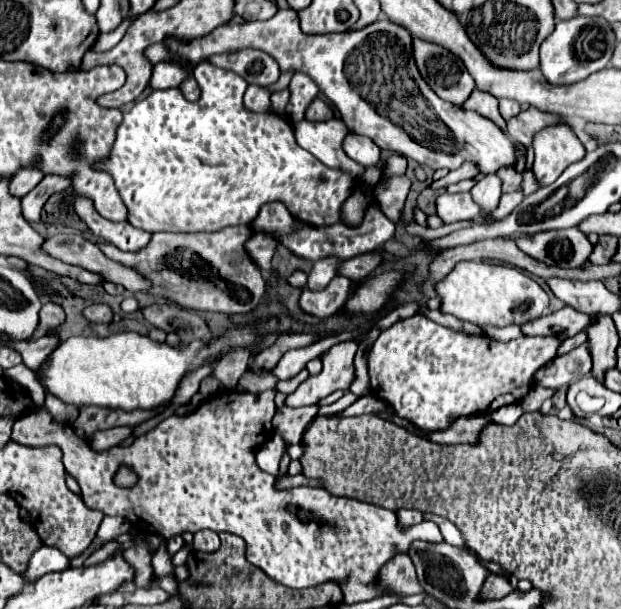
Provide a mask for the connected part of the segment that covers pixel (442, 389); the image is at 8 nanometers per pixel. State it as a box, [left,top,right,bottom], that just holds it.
[368,313,562,431]

